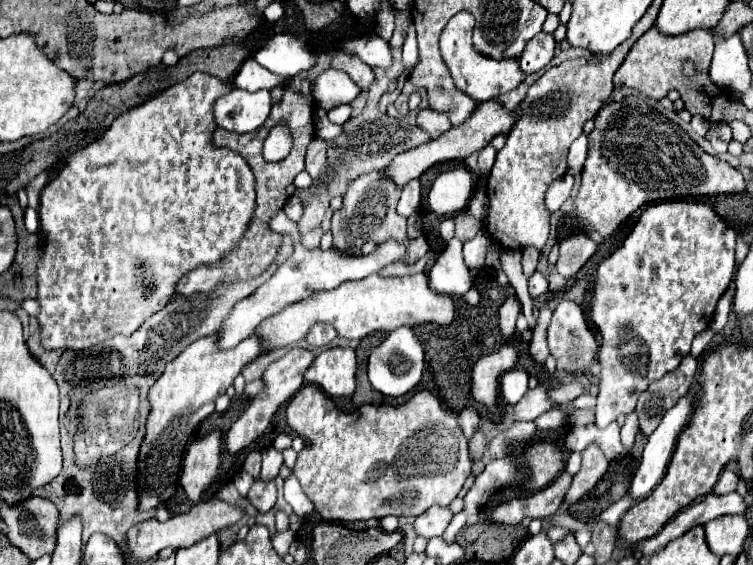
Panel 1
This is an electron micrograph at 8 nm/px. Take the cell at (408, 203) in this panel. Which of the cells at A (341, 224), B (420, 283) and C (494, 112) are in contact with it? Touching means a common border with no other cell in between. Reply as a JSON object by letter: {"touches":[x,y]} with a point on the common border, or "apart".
{"A":{"touches":[396,205]},"B":"apart","C":{"touches":[409,181]}}

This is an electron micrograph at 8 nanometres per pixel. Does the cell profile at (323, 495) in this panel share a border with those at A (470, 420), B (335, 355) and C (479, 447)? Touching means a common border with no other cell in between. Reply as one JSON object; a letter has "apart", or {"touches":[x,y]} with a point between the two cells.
{"A":{"touches":[461,428]},"B":{"touches":[319,389]},"C":{"touches":[468,452]}}

